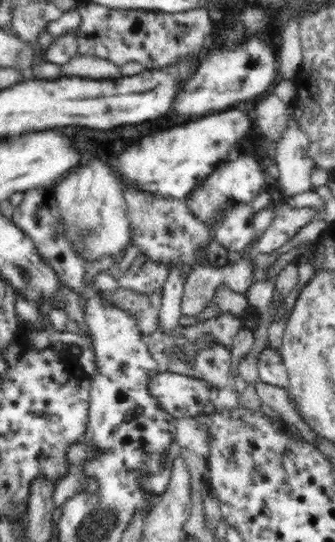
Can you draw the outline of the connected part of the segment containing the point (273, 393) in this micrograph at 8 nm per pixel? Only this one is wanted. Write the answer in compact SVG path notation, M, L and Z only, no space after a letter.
M260 379L253 383L260 402L268 404L273 410L281 412L281 421L287 426L295 426L299 430L299 436L304 441L315 446L318 445L317 433L303 420L303 417L296 410L296 405L285 389L267 384Z

